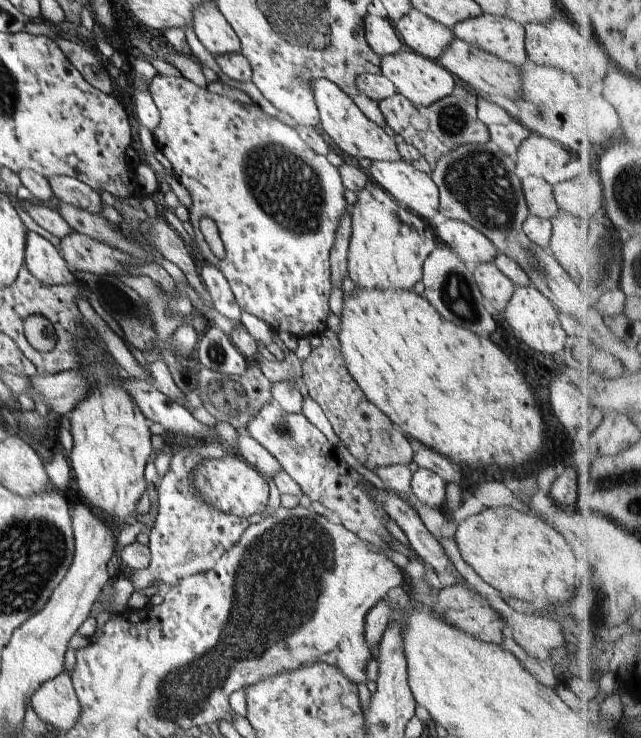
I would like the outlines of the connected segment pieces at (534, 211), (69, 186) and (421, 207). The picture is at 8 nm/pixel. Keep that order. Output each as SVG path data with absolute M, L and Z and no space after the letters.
M527 176L521 184L530 215L551 219L561 211L553 195L553 186L544 178Z
M56 175L48 179L53 196L66 204L99 214L103 200L100 195L81 180L66 176Z
M404 159L372 161L366 171L370 180L380 185L402 207L416 213L428 223L439 211L438 185L428 174L414 168Z

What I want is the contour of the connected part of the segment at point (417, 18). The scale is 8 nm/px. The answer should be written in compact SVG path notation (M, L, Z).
M414 8L399 18L394 27L406 47L434 60L437 60L442 51L455 39L450 27Z

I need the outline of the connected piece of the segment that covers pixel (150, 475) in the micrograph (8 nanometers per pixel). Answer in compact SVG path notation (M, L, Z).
M183 446L170 457L168 472L162 478L157 477L154 461L149 459L147 462L145 481L150 485L156 483L159 507L154 526L148 534L150 564L132 574L131 581L135 590L152 586L155 580L173 587L183 578L212 571L222 554L230 550L250 526L246 517L223 513L207 503L198 489L195 489L193 472L204 460L200 454L188 452L186 446Z

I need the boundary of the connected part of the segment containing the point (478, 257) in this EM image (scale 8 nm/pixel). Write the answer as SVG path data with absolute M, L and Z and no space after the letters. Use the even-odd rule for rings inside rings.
M448 219L434 226L439 243L444 242L462 262L492 263L499 251L496 245L479 230L458 219Z

